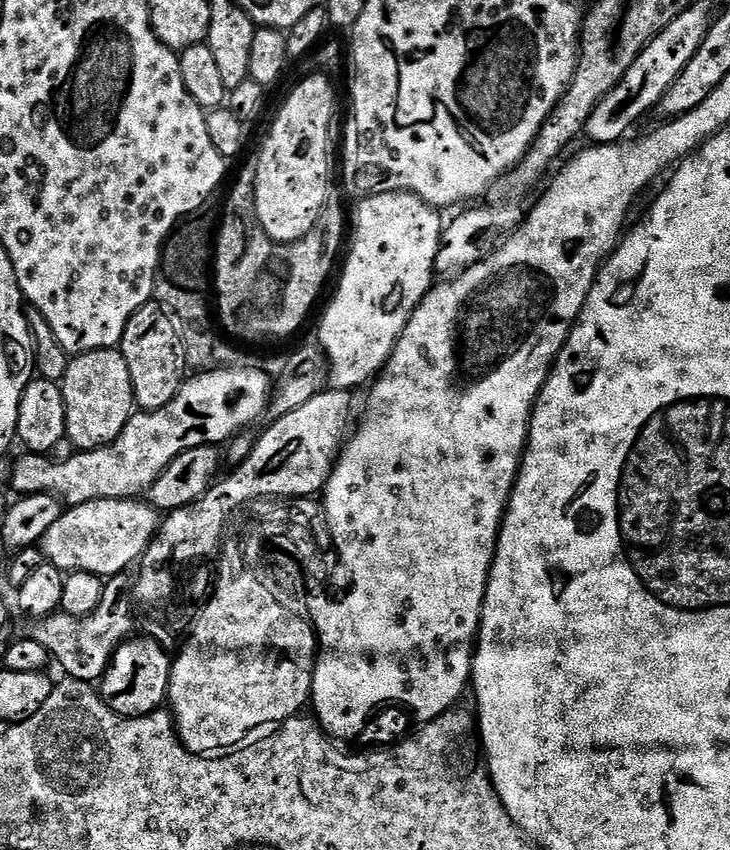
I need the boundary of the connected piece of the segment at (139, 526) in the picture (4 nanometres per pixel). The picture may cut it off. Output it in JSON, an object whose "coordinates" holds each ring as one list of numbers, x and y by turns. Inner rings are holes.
{"coordinates":[[102,498,65,507,58,522,42,534,38,545,45,561,64,574,85,572,101,578,116,578,135,565,160,530,161,513,140,498]]}

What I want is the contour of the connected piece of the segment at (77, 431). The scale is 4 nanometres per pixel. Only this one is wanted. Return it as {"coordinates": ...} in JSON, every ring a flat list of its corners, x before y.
{"coordinates":[[119,347,73,355,66,366,62,391,66,410,66,440,73,444,73,449,81,452,114,442,134,414,130,366,126,366,126,358]]}

